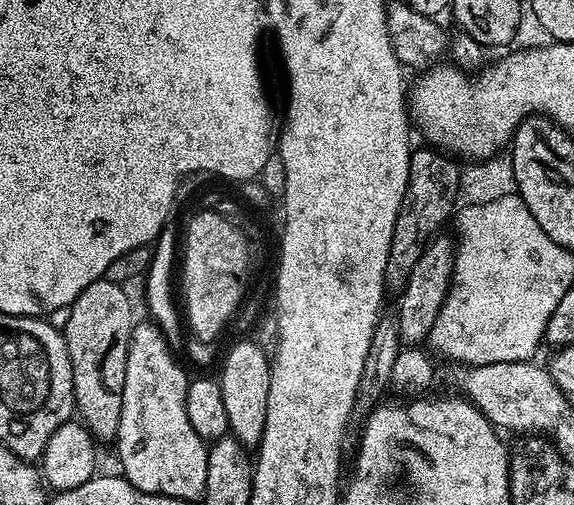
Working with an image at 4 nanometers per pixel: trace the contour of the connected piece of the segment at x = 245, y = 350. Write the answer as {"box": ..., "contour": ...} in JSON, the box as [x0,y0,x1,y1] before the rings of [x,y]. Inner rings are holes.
{"box":[218,339,272,450],"contour":[[[251,339],[236,344],[224,360],[224,369],[218,373],[222,402],[228,415],[228,431],[238,443],[252,450],[259,445],[266,430],[266,398],[270,398],[272,365],[270,357]]]}

